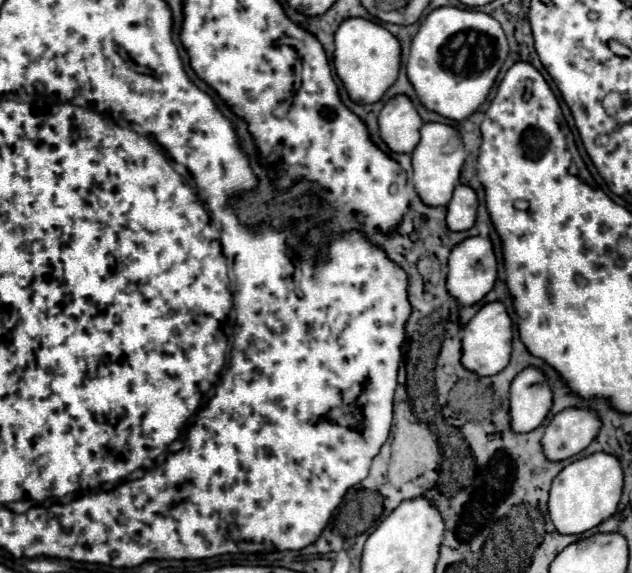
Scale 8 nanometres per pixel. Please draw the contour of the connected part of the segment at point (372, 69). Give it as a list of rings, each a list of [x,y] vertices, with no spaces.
[[[348,18],[334,34],[334,68],[350,100],[374,104],[396,82],[400,68],[400,44],[380,24],[366,18]]]

